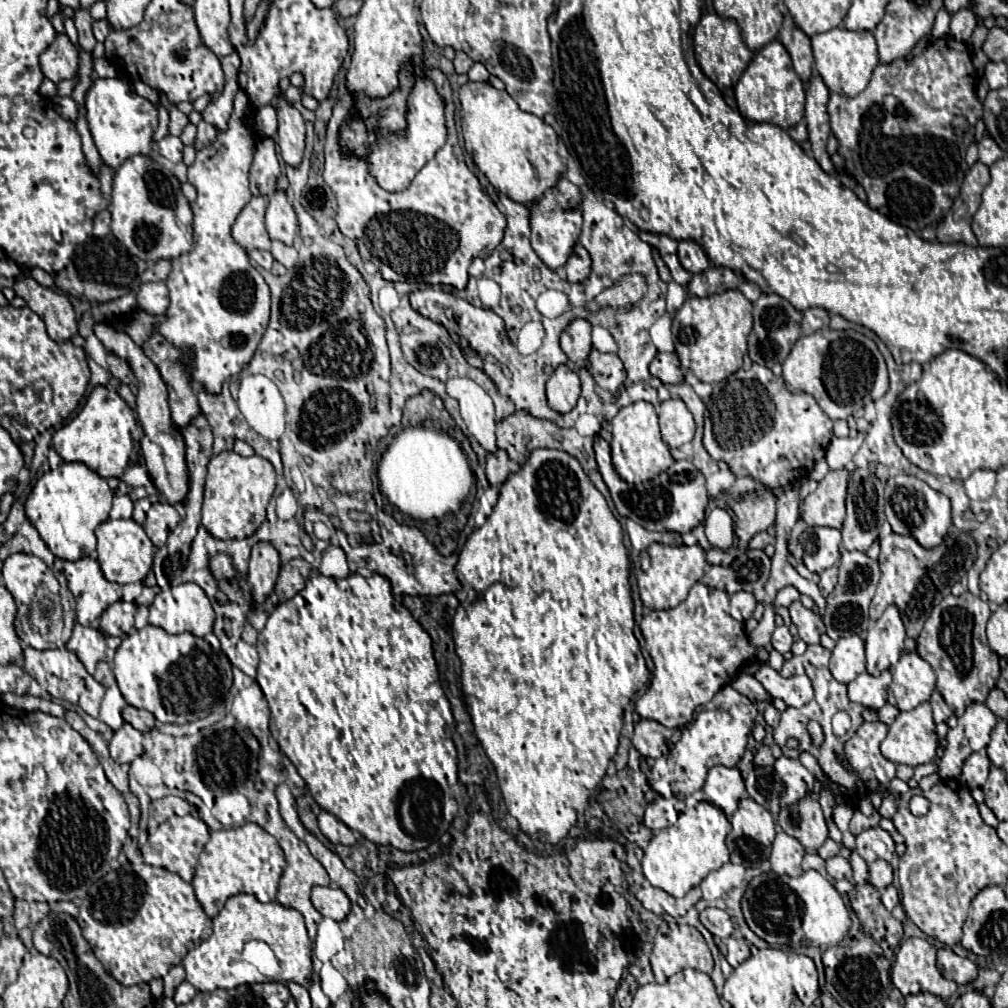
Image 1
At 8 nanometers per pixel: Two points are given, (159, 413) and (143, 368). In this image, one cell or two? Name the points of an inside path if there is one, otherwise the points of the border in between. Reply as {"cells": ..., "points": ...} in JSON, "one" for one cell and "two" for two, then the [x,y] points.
{"cells":"one","points":[[149,391]]}

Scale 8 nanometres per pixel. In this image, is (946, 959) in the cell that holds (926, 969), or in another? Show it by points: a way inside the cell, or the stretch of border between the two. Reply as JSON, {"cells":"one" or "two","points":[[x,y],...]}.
{"cells":"two","points":[[938,948],[936,952],[937,967],[945,979],[955,981],[958,986]]}

